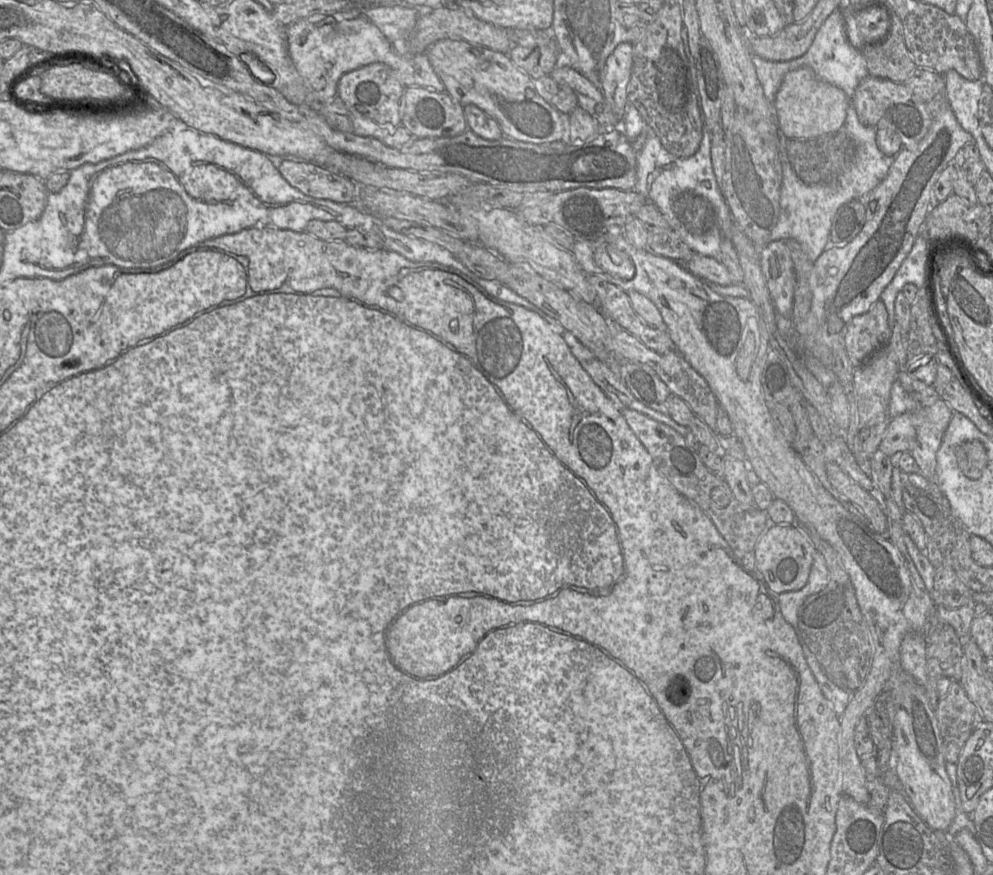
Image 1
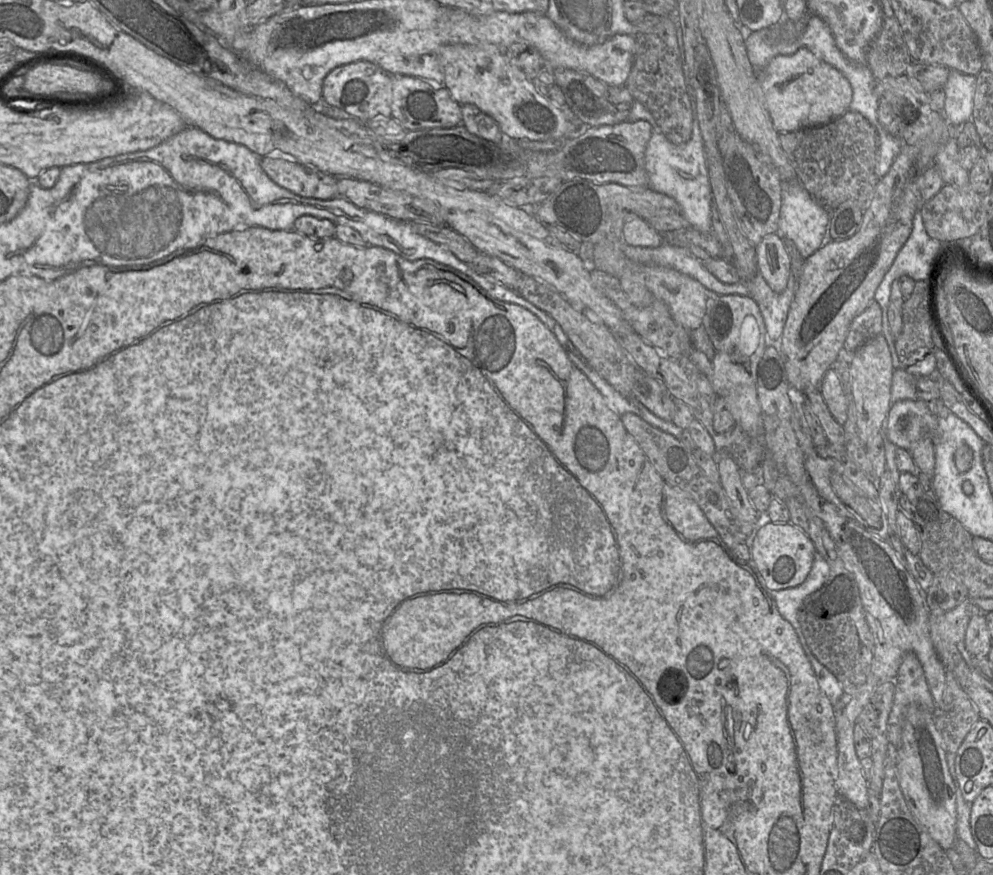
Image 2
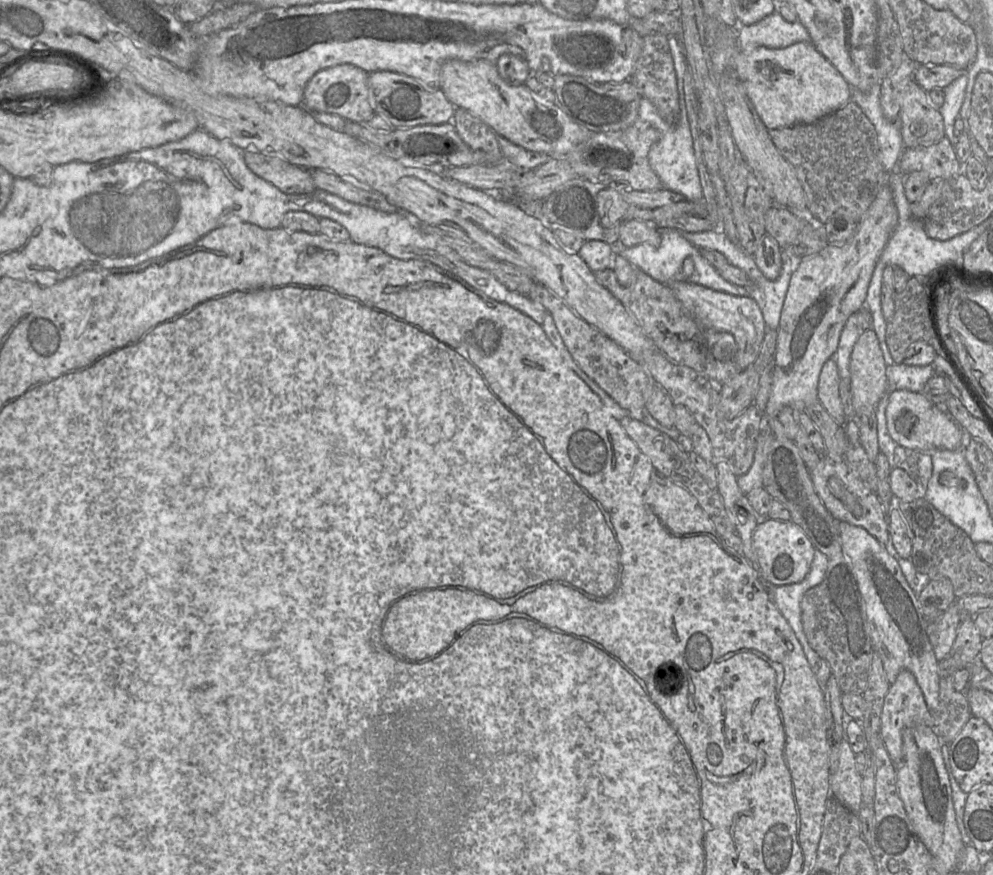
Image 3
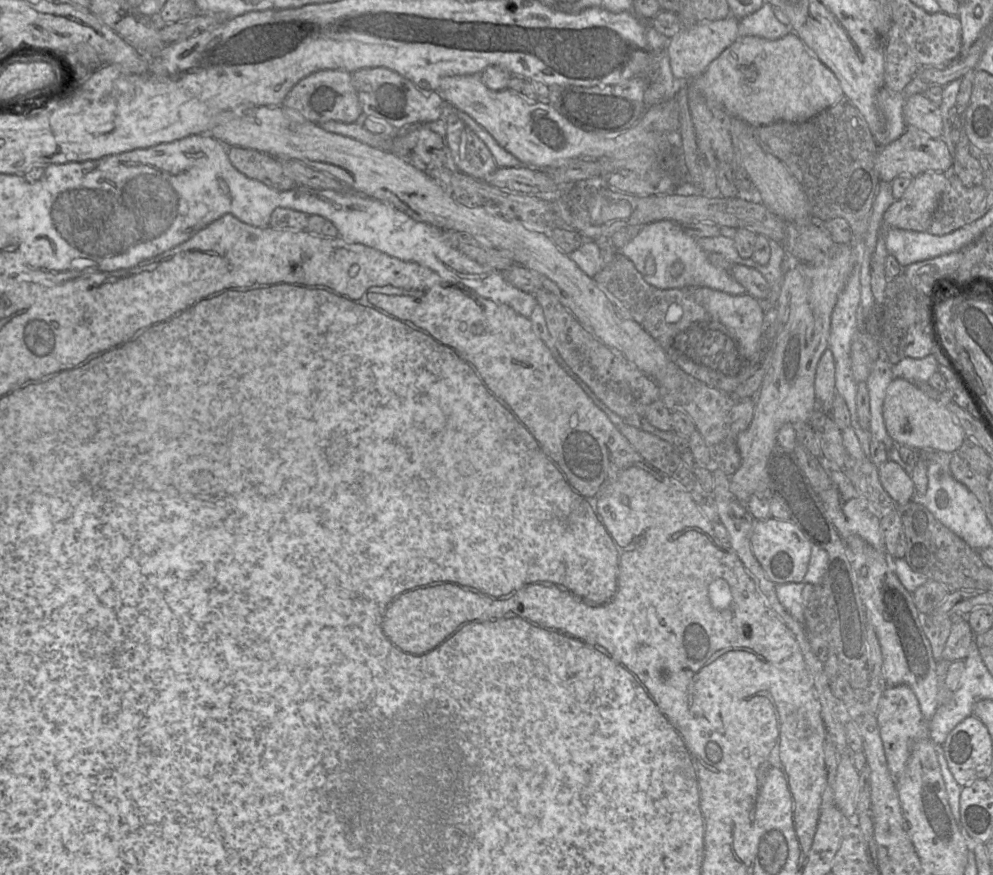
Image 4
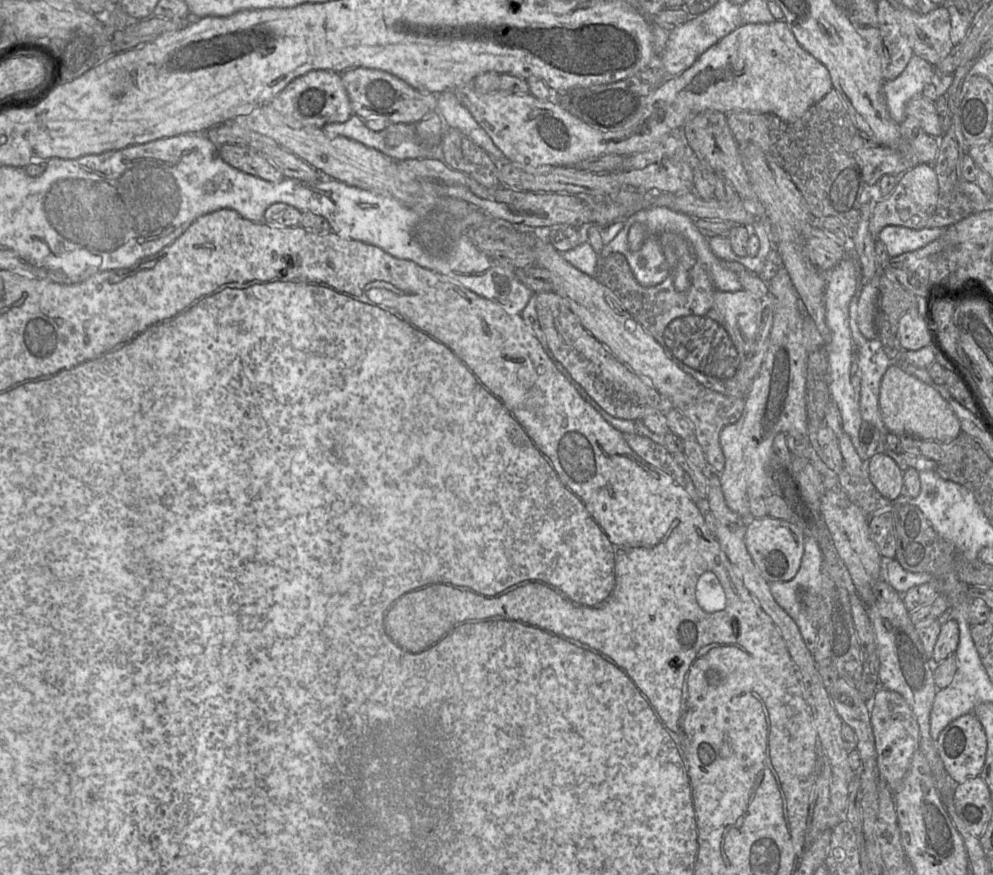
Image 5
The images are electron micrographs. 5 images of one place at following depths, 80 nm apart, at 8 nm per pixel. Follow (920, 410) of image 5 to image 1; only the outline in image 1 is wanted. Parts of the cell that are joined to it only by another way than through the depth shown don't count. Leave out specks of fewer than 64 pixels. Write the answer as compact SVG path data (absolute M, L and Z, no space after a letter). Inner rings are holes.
M914 413L891 418L879 449L891 457L897 452L911 452L916 437Z

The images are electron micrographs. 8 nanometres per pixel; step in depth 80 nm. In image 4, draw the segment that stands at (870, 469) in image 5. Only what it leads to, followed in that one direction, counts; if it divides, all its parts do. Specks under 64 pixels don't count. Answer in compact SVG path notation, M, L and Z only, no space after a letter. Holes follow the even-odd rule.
M888 459L878 467L878 475L884 490L897 505L911 502L916 493L914 483L897 463Z

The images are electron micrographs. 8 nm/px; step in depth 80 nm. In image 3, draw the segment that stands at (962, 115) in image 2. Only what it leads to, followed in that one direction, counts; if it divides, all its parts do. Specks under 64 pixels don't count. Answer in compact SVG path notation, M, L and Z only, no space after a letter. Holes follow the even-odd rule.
M963 73L944 88L945 99L939 110L944 120L945 137L949 139L954 147L957 143L956 136L954 135L954 125L955 120L960 115L960 109L963 104L967 82L968 77L966 73Z

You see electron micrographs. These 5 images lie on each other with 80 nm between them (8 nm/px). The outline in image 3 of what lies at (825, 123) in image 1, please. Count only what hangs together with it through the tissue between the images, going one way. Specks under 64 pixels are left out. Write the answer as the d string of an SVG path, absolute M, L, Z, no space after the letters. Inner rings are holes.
M811 42L780 49L758 47L751 52L739 51L733 69L769 130L814 123L842 108L852 96L852 87Z

